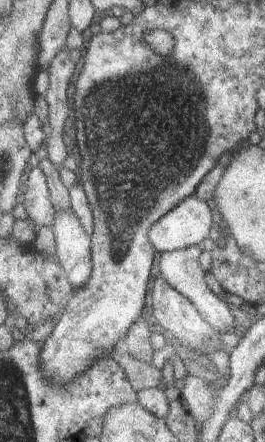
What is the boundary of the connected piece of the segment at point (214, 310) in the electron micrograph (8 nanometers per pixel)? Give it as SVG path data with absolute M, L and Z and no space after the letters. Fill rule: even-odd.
M196 245L190 248L182 250L175 250L160 255L160 267L161 275L181 293L184 293L195 305L199 308L199 311L203 314L203 317L224 335L227 333L233 334L233 327L235 327L235 317L231 313L231 309L227 307L227 303L224 303L219 299L219 296L215 295L207 281L205 281L205 270L200 262L201 254L203 253L203 247Z

